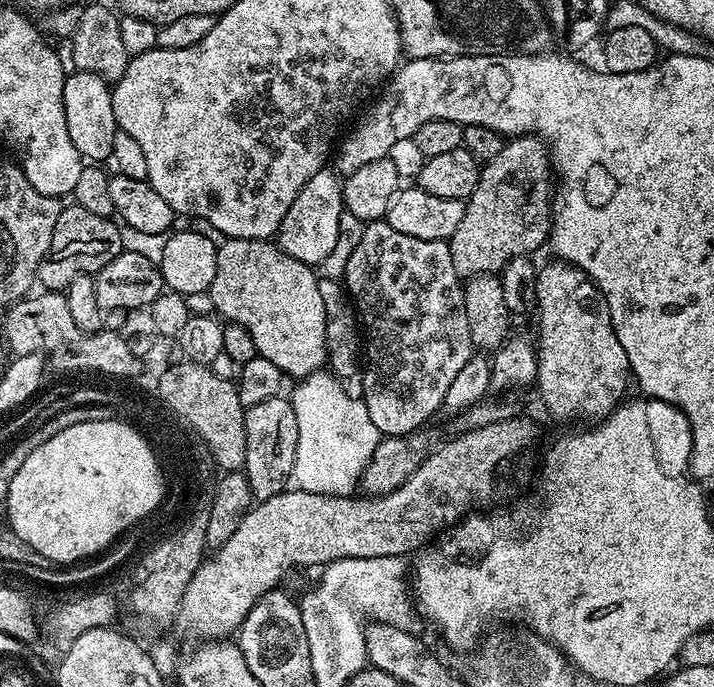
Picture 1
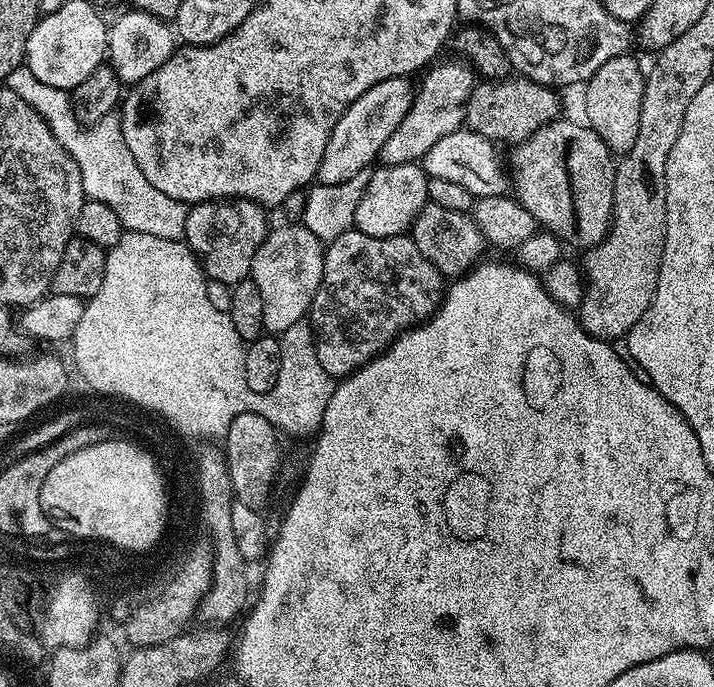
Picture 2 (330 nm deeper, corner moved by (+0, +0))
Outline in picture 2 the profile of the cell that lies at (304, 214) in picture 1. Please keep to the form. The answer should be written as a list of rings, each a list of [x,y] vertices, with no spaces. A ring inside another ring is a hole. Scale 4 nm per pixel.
[[[303,223],[273,227],[258,246],[252,262],[250,278],[262,293],[264,331],[279,334],[290,330],[294,322],[305,319],[312,307],[312,299],[322,282],[325,241],[319,240]]]

